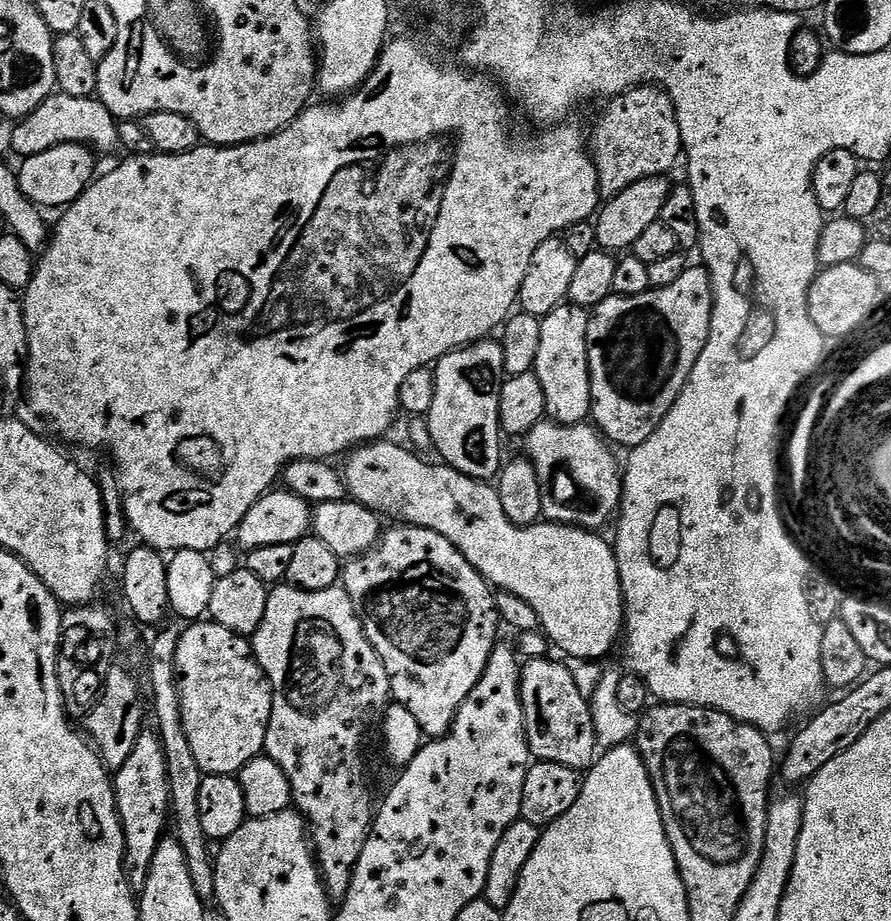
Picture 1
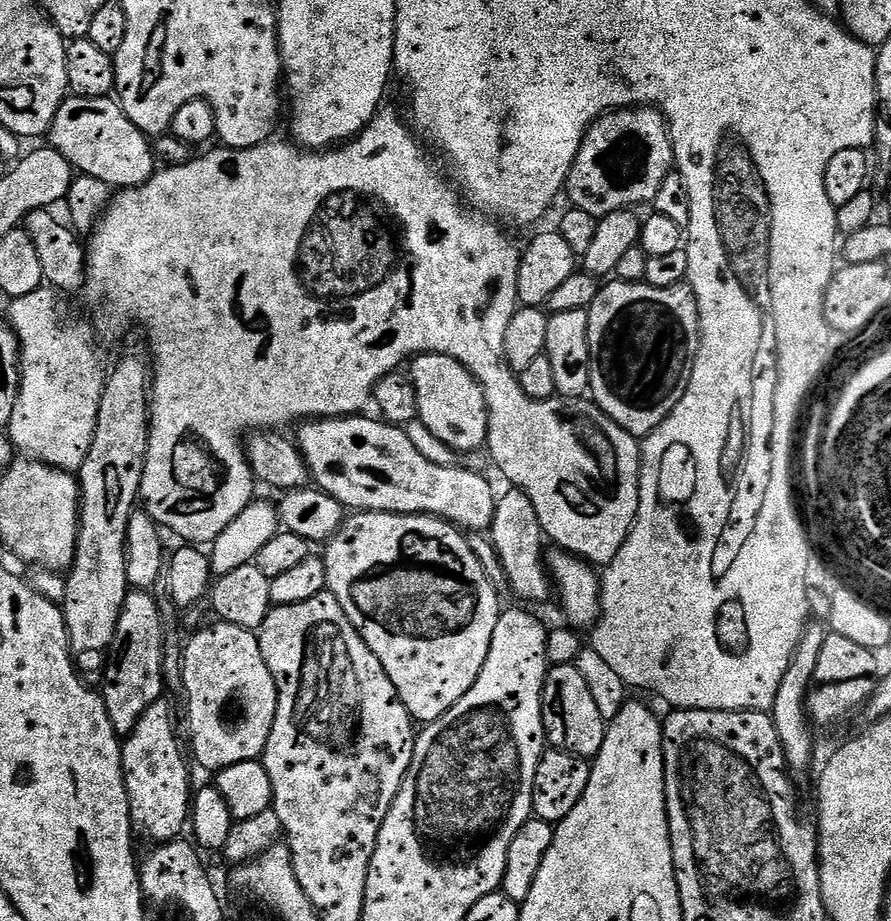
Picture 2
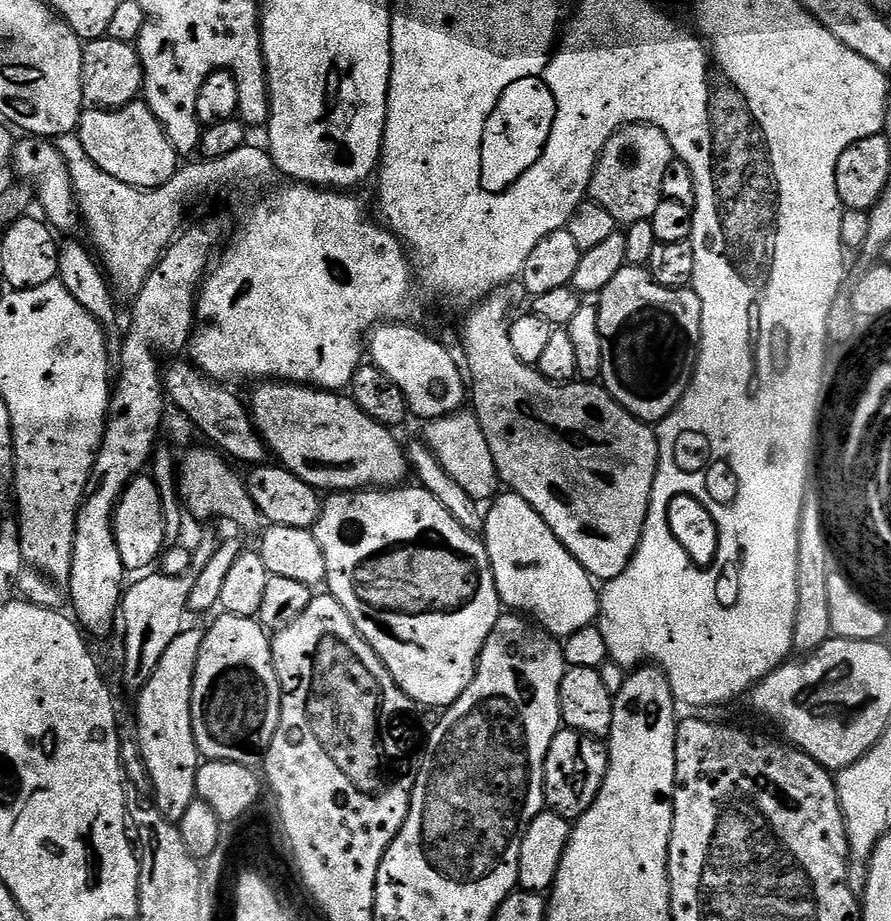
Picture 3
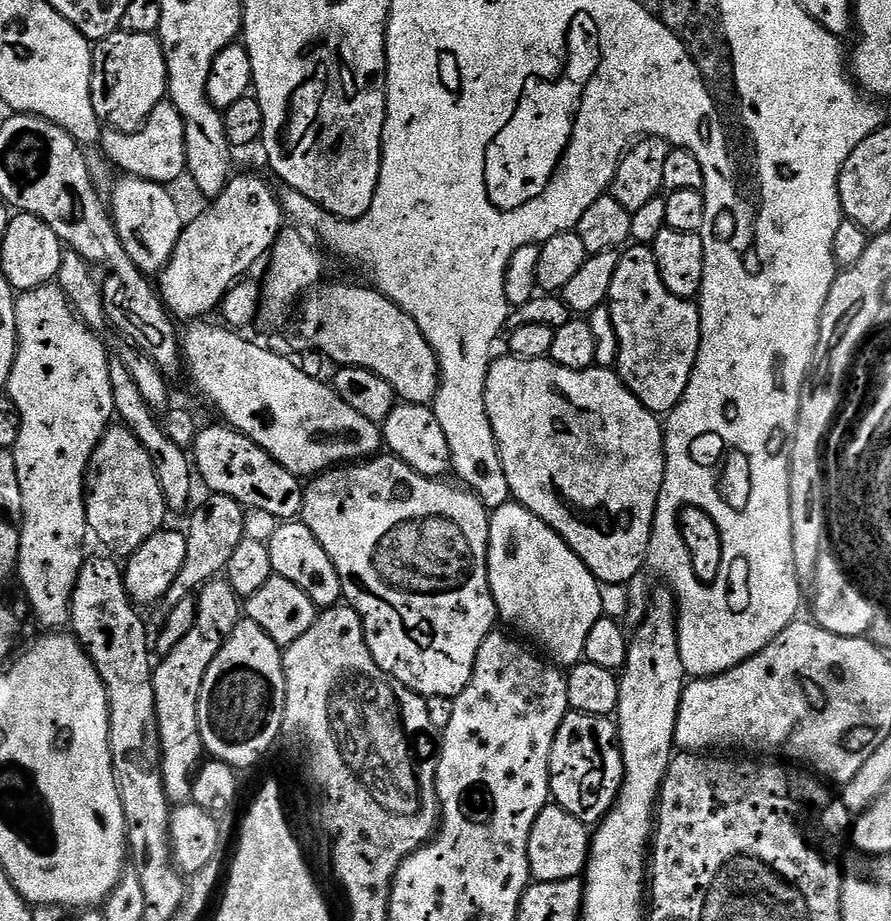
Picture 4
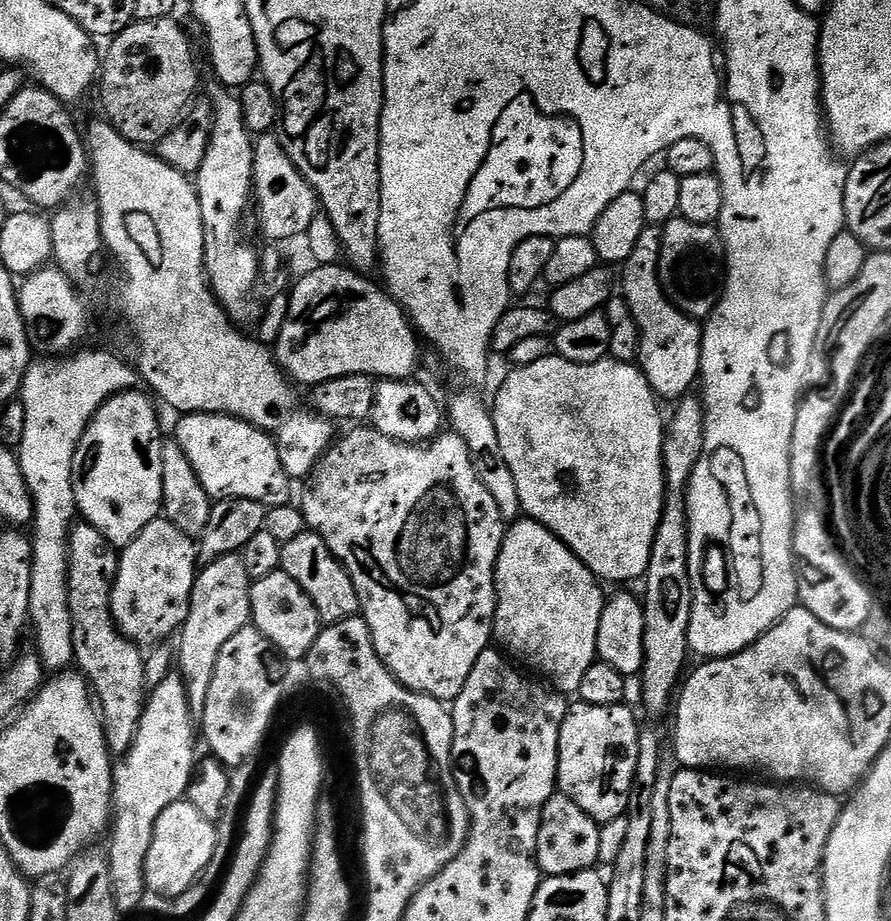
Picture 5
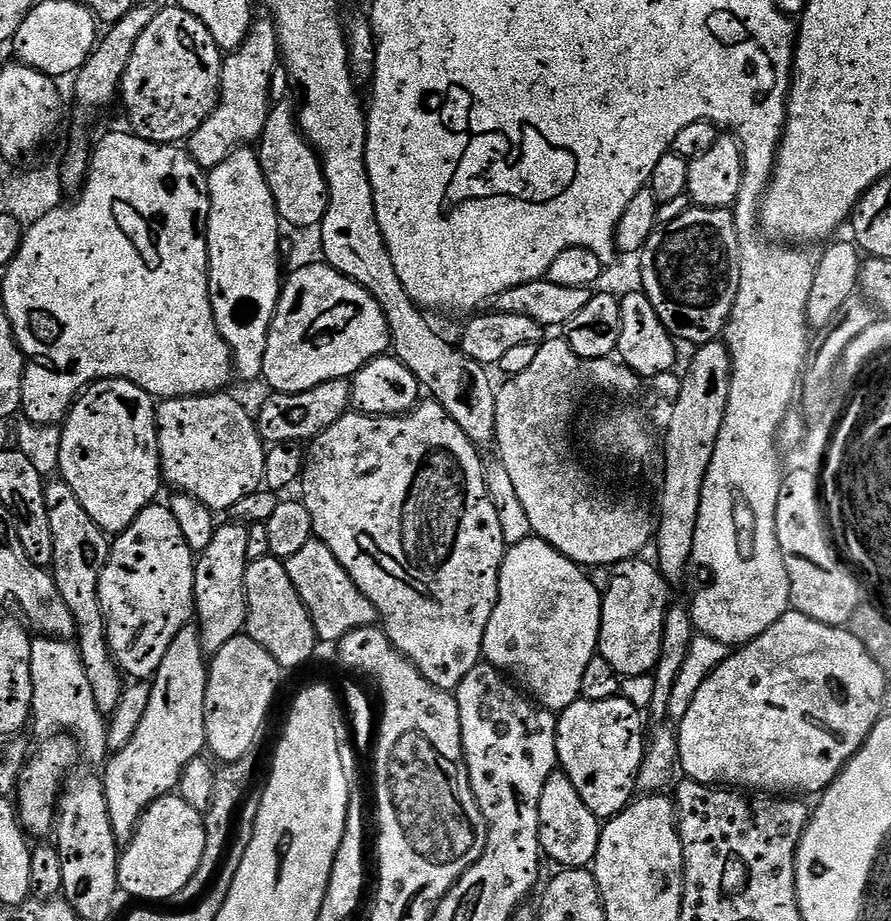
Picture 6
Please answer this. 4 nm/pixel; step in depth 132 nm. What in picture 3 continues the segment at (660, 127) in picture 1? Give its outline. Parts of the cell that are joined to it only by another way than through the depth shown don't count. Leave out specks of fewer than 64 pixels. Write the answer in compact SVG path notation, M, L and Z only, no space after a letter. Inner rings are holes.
M642 124L625 125L611 136L597 160L588 187L589 199L608 210L617 225L627 226L651 220L655 207L663 199L663 175L674 159L673 147L660 128Z

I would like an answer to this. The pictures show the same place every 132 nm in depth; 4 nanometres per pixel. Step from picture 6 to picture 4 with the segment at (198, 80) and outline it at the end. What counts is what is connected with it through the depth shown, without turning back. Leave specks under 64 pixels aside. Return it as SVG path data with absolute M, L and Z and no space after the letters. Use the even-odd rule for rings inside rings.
M117 30L92 50L92 81L94 110L101 125L117 132L136 132L150 118L154 106L168 94L166 58L159 39L150 34L130 34Z

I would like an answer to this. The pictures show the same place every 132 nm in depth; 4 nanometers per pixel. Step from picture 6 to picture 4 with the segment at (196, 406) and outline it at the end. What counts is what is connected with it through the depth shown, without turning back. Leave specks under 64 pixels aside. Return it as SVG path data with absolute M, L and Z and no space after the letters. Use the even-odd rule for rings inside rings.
M216 422L213 428L201 427L194 445L194 468L199 479L200 476L204 479L209 493L226 494L243 504L245 509L266 510L266 514L274 514L278 522L292 522L300 516L305 485L270 453L259 448L249 436L243 436L235 428L220 422Z

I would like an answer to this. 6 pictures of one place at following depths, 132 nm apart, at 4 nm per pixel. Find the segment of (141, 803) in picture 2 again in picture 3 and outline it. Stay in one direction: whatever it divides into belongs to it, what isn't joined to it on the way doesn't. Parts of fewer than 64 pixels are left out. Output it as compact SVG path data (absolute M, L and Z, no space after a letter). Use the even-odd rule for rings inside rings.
M185 627L183 632L166 646L162 662L150 674L150 678L139 689L140 705L136 708L136 733L134 739L140 745L140 758L148 771L148 782L152 799L158 810L173 822L179 822L182 814L198 798L196 775L202 763L200 747L196 745L192 729L192 695L194 674L198 666L198 654L202 650L204 632Z

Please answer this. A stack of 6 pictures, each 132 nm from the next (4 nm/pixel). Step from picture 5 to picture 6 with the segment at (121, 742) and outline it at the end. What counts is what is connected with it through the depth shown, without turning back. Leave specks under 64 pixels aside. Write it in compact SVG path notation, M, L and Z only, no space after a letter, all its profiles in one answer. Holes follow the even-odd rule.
M63 478L53 479L45 487L44 496L48 499L50 534L54 534L54 558L50 571L58 586L58 594L66 598L66 606L70 606L70 614L74 614L76 623L74 643L80 650L82 666L86 666L86 678L90 678L90 690L94 690L94 702L98 702L100 712L111 714L122 698L126 680L108 645L108 635L98 594L100 575L108 561L110 540L96 525L94 518L90 518L90 514L82 510L82 502L78 502L74 490L70 490L70 486Z

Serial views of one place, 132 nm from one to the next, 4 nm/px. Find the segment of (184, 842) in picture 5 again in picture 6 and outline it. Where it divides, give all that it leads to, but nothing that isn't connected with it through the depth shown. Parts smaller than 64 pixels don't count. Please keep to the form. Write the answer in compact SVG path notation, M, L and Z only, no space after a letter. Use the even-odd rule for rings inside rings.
M179 794L158 798L142 814L134 838L123 845L120 864L116 867L119 891L137 896L137 901L168 900L180 896L187 883L194 878L202 854L206 850L206 826L203 815Z

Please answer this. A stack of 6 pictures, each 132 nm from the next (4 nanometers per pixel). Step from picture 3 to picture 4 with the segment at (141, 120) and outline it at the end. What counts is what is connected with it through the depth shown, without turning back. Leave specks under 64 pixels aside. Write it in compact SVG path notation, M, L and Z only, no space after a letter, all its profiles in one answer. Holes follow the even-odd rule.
M165 98L161 104L154 106L150 118L136 132L117 132L108 130L102 136L103 155L109 165L121 168L121 173L137 176L140 180L149 180L155 184L172 186L181 175L185 175L186 162L186 130L182 116L172 105L172 101Z

